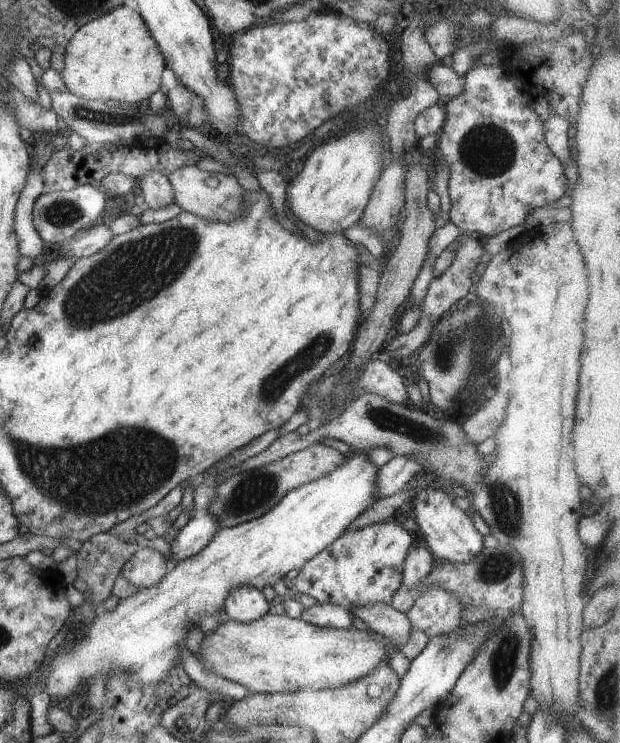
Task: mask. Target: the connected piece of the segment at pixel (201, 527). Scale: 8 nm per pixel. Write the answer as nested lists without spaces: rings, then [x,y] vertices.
[[[208,511],[195,513],[188,523],[179,530],[176,538],[168,541],[168,546],[172,550],[172,558],[170,558],[172,563],[179,563],[194,556],[200,550],[204,550],[218,530],[216,518],[210,516]]]

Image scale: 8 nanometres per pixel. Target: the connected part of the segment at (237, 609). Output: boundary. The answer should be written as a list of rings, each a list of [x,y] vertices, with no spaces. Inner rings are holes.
[[[238,586],[228,592],[228,598],[224,602],[224,612],[230,620],[250,624],[266,616],[270,606],[261,590],[250,586]]]

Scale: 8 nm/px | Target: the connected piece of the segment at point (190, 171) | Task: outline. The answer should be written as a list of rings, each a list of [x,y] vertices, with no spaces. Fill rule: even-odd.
[[[184,164],[167,176],[174,190],[175,203],[182,210],[210,220],[210,222],[234,222],[244,210],[244,189],[235,176],[222,172],[202,171],[194,164]]]

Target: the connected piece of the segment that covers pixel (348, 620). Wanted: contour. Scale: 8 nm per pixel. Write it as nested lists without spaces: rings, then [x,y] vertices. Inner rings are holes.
[[[316,603],[312,607],[304,609],[301,619],[306,623],[320,628],[344,628],[350,630],[354,624],[350,611],[338,604]]]

